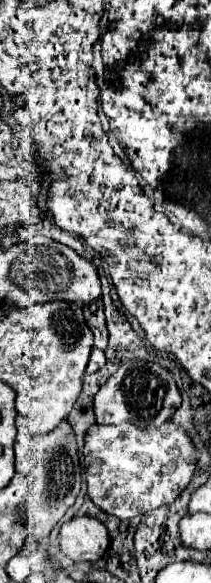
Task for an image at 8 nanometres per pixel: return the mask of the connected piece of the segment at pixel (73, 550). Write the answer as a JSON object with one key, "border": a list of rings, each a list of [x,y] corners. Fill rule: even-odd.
{"border":[[[77,516],[61,526],[61,552],[73,562],[97,562],[109,548],[107,528],[91,516]]]}

